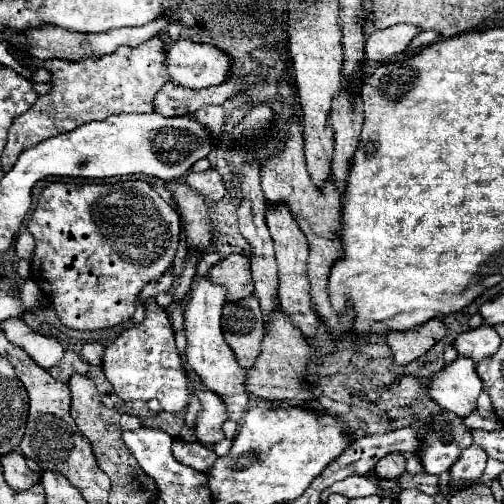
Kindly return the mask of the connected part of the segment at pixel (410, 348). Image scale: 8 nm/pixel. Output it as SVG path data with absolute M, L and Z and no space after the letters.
M431 320L421 324L417 330L409 332L389 332L387 344L393 350L393 358L397 364L409 364L423 356L435 342L445 336L445 326L441 320Z

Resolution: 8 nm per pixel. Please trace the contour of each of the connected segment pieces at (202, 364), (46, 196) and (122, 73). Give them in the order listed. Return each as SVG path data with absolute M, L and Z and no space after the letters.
M199 278L193 284L193 296L185 312L185 336L187 336L187 362L199 376L199 380L213 390L227 408L229 420L239 422L243 412L247 410L247 390L245 390L245 370L239 366L233 350L223 338L221 330L221 310L225 304L225 288L211 284L207 278Z
M145 180L113 184L49 182L33 210L27 232L35 238L31 278L51 300L59 320L73 330L103 330L129 322L141 288L161 278L175 260L181 224L177 212Z
M159 36L143 42L137 48L121 46L103 58L85 58L79 62L47 60L45 68L51 70L53 78L65 78L65 82L55 82L49 94L39 96L33 108L13 120L9 128L9 140L3 150L3 170L11 170L23 150L51 136L71 132L91 120L105 120L111 114L125 112L153 112L153 96L167 82L163 62L165 52Z

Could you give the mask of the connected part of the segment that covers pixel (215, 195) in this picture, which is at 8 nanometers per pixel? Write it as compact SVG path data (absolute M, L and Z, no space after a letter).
M209 168L205 172L199 172L199 174L189 172L185 176L185 184L191 190L195 190L197 194L201 194L209 202L221 200L225 196L225 192L227 192L225 190L225 182L221 180L221 176L217 174L217 170L213 170L213 168Z

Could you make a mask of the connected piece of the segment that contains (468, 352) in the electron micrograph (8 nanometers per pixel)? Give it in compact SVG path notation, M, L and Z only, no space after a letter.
M487 324L459 334L457 340L453 342L457 354L471 358L475 364L489 358L499 348L499 344L501 344L501 338L497 336L495 328L487 326Z

